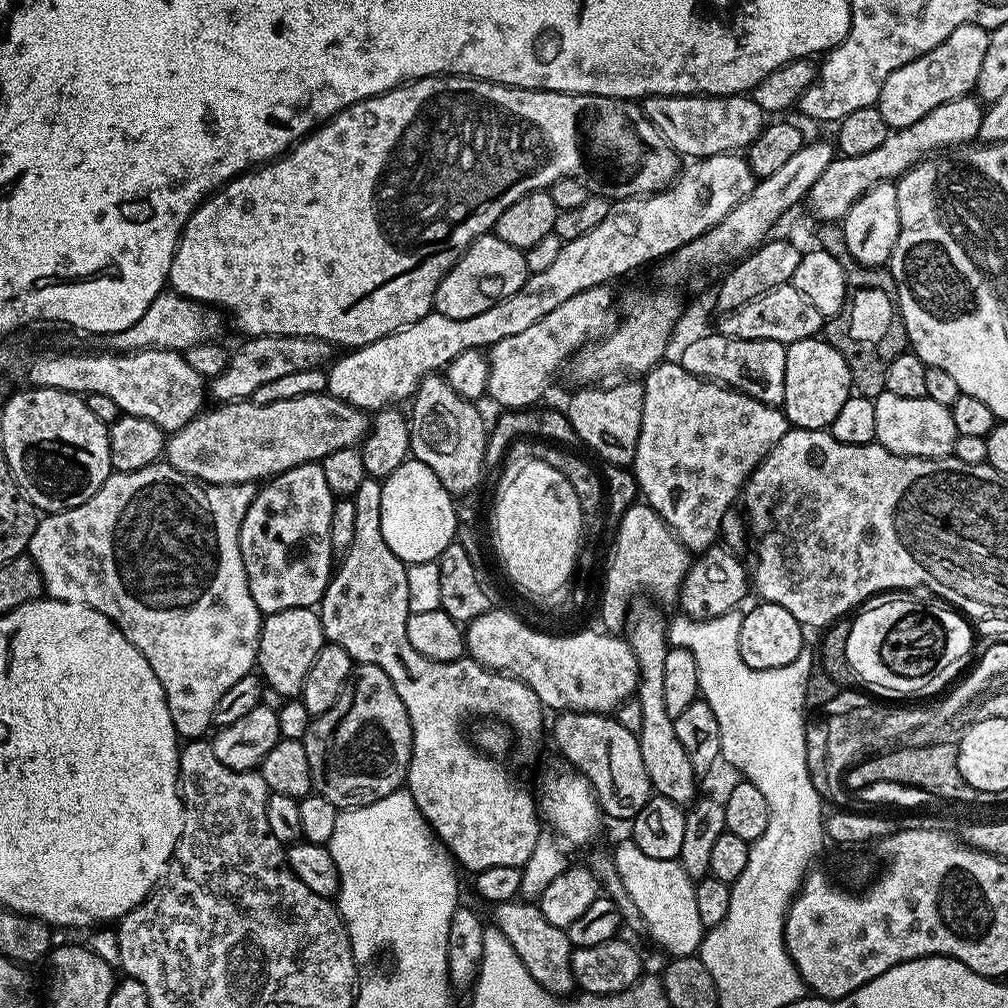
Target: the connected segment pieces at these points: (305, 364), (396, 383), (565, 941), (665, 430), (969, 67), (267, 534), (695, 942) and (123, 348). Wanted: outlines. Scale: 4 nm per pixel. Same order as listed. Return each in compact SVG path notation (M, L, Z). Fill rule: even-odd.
M253 336L243 342L240 349L231 353L226 368L210 380L210 396L216 402L247 401L266 382L295 374L297 370L324 368L334 352L333 345L325 340L305 336Z
M740 154L706 156L693 159L689 164L692 165L689 168L687 165L665 190L653 192L650 196L630 196L627 200L615 201L612 212L606 214L606 219L598 222L598 226L594 226L590 234L582 234L582 238L574 238L564 243L562 250L558 250L558 258L546 270L531 273L517 292L490 306L490 310L482 310L482 314L474 314L474 318L446 318L433 310L418 322L398 332L392 332L386 338L378 338L378 342L345 351L344 357L341 360L333 359L327 369L327 393L361 410L384 410L389 406L396 406L399 400L407 401L415 397L417 386L425 378L447 369L448 363L458 358L458 354L471 348L487 350L502 342L502 338L510 338L510 334L519 334L521 330L534 326L538 318L543 318L545 314L550 314L550 310L562 306L566 298L582 294L582 290L607 285L612 282L608 280L616 280L651 260L663 261L682 246L686 246L686 242L706 234L706 230L722 222L722 218L726 218L726 214L730 214L730 210L738 206L742 198L749 196L752 187L756 185L757 177L752 175L747 159Z
M517 898L510 902L502 902L491 909L491 923L502 934L506 934L506 942L522 958L522 966L534 974L534 982L546 990L550 990L556 996L568 996L573 991L572 978L572 943L567 931L542 918L542 910L539 903L525 902Z
M661 362L657 364L656 367L651 368L643 377L644 401L642 402L642 426L638 434L636 456L632 459L631 467L636 474L636 481L640 487L640 496L672 527L672 533L688 547L689 553L699 554L717 543L720 522L724 515L733 507L732 499L735 496L737 499L737 496L743 489L744 483L748 480L749 474L759 466L764 455L786 435L790 425L779 407L763 404L746 394L742 394L738 390L726 388L724 385L711 380L699 380L694 374L682 370L682 366L678 362L668 363Z
M967 24L958 26L950 38L946 38L934 50L906 62L886 82L880 91L878 107L880 116L888 123L889 129L909 128L918 118L926 118L934 106L942 106L954 98L969 95L975 89L978 69L986 55L989 29Z
M323 463L296 465L284 473L278 473L271 477L264 485L266 485L265 488L257 496L255 494L251 497L246 514L242 518L240 534L241 558L244 563L244 569L246 570L250 594L262 614L277 612L278 610L294 610L295 608L316 608L321 598L324 597L324 592L328 588L328 581L334 575L334 560L332 564L334 549L332 547L332 539L330 538L330 530L332 529L332 515L334 514L337 497L332 495L330 485L326 482Z
M624 838L617 846L616 853L611 853L610 859L616 867L618 878L622 878L626 894L634 906L638 906L643 927L648 927L649 938L658 947L665 948L669 957L693 955L699 949L706 929L702 918L698 918L698 906L694 899L695 883L688 877L679 859L649 858L642 854L642 850L638 850L631 838Z
M165 290L158 293L150 306L146 306L146 314L142 314L134 326L112 333L107 337L106 344L114 352L142 352L145 348L164 348L167 352L184 354L196 344L215 341L219 337L216 335L224 328L223 318L225 320L219 308L199 304L197 300L187 300L177 292Z

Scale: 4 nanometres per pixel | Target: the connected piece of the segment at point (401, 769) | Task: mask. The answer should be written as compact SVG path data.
M356 664L350 677L346 703L326 710L326 714L315 717L311 723L302 739L306 762L310 762L312 787L315 795L329 800L337 810L373 804L378 802L378 798L386 798L386 794L405 787L408 763L412 757L412 727L406 706L402 706L402 698L398 698L398 690L394 690L394 682L390 682L386 670L373 664Z

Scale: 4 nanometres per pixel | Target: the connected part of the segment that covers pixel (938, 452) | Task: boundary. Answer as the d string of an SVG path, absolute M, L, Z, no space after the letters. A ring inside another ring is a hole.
M883 392L880 396L875 397L875 402L875 443L881 444L886 450L899 456L938 458L952 455L957 435L954 430L951 408L934 402L929 396L901 398L898 394L889 392Z

